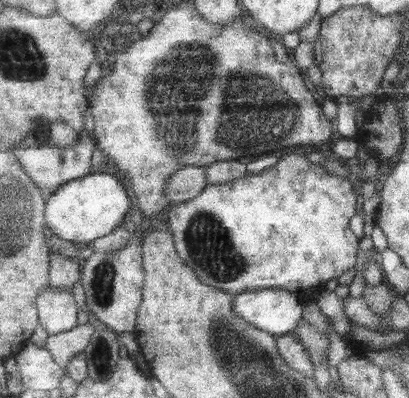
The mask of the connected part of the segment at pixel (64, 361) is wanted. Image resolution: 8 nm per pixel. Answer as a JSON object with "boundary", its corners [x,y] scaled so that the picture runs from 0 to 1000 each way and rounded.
{"boundary":[[[222,814],[196,817],[164,837],[122,844],[112,872],[130,884],[130,897],[152,930],[166,935],[176,907],[210,884],[235,834]]]}

